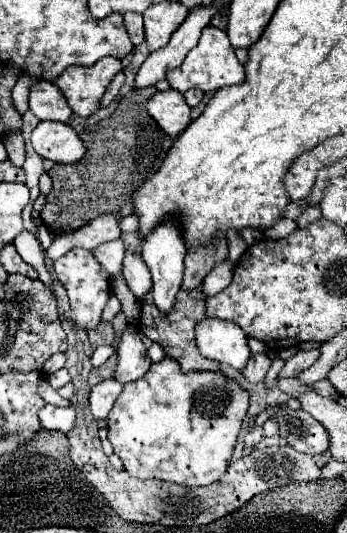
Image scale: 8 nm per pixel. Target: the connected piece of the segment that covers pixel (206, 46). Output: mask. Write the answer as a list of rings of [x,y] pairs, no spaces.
[[[208,25],[202,31],[200,43],[194,49],[190,49],[184,63],[166,73],[166,81],[170,83],[170,89],[176,89],[180,93],[186,93],[188,89],[200,89],[204,93],[218,91],[220,87],[226,87],[226,85],[240,85],[244,81],[244,77],[246,77],[244,65],[236,59],[226,31],[212,27],[212,25]]]

